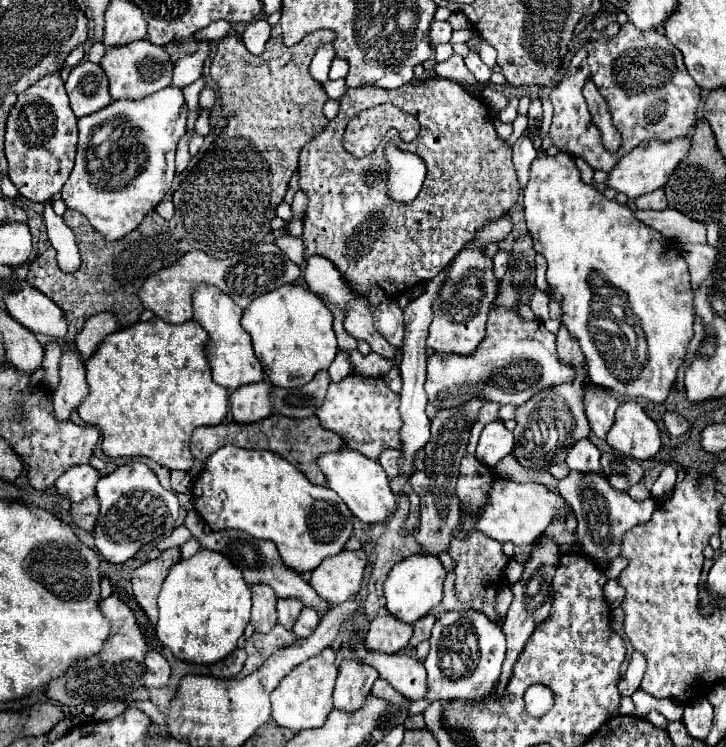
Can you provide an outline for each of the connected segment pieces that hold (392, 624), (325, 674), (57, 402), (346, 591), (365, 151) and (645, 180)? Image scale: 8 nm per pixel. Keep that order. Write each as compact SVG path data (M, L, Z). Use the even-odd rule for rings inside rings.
M390 613L378 615L366 633L366 647L382 653L398 653L408 645L412 631L410 623L402 623Z
M328 647L320 655L306 659L302 665L296 665L284 679L282 683L274 689L272 693L272 719L286 729L292 731L304 731L304 729L314 729L322 727L326 723L326 717L332 713L332 691L334 691L334 681L336 681L336 657L334 651Z
M64 349L62 363L60 363L60 383L52 391L52 405L54 415L58 421L68 421L70 413L78 409L78 405L88 397L88 383L86 383L86 369L84 361L78 357L76 351Z
M342 551L334 557L322 561L318 569L312 571L310 585L320 597L332 605L344 603L358 595L366 569L366 551Z
M384 103L364 109L351 119L343 137L343 146L356 157L366 157L380 145L382 137L392 127L398 129L406 143L414 141L418 135L418 121L412 115L406 115L398 107Z
M684 137L682 141L676 139L676 141L670 141L670 143L644 141L642 145L638 145L630 153L626 153L618 161L618 165L608 173L606 187L612 187L618 193L624 193L630 199L638 199L638 197L642 197L646 193L652 193L652 191L666 185L666 181L672 175L672 171L676 169L676 165L686 157L688 149L690 149L690 139L688 137Z

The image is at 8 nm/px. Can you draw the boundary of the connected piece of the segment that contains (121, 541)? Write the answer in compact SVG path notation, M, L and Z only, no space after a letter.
M130 461L110 475L100 477L96 485L96 497L100 501L100 515L94 529L94 541L96 549L110 563L124 563L144 545L166 533L172 533L180 515L176 495L166 491L158 483L154 471L140 461Z

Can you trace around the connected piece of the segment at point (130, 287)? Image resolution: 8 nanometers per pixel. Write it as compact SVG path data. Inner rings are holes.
M326 29L310 33L308 37L302 39L302 43L294 47L286 47L282 43L282 35L274 35L266 43L262 55L252 55L236 35L228 35L218 43L218 53L214 55L210 65L210 77L216 83L216 93L220 97L220 107L226 125L220 129L210 149L188 171L186 175L188 179L182 181L180 187L176 189L174 193L176 211L170 221L162 221L160 217L158 221L152 221L152 217L146 217L144 219L146 225L138 225L138 229L134 229L120 241L110 243L102 239L102 235L96 233L78 211L66 209L62 219L76 235L76 245L80 247L82 259L80 267L74 273L60 271L56 261L56 249L48 247L30 265L26 277L26 281L34 289L42 291L64 311L68 319L68 335L64 337L66 345L72 345L76 335L82 331L82 325L102 311L114 313L122 327L138 323L144 311L138 291L144 285L146 277L168 265L174 265L174 261L186 255L186 251L204 251L218 259L230 259L248 253L250 249L254 249L254 245L262 243L272 233L270 221L276 217L276 207L284 201L288 181L292 173L298 169L298 153L302 151L302 145L306 145L314 135L318 135L322 127L328 123L328 119L322 113L322 107L326 103L326 91L322 83L310 77L310 61L314 57L316 47L332 41L334 33Z

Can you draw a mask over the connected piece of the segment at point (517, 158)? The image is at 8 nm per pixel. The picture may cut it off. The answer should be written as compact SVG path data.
M522 135L522 137L512 145L512 149L514 149L512 161L514 161L514 167L516 167L520 191L522 191L522 189L526 187L526 183L528 183L530 163L534 161L534 157L536 157L538 153L536 153L536 149L534 149L534 145L532 145L532 141L530 141L528 135Z

